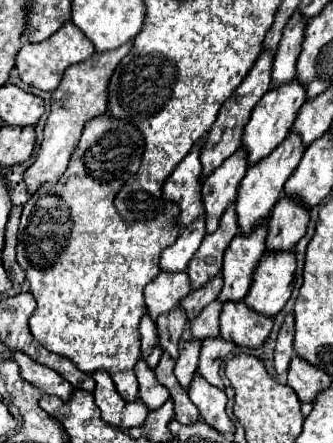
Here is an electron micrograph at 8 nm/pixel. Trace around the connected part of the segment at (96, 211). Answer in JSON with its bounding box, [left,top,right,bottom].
[16,117,178,403]

